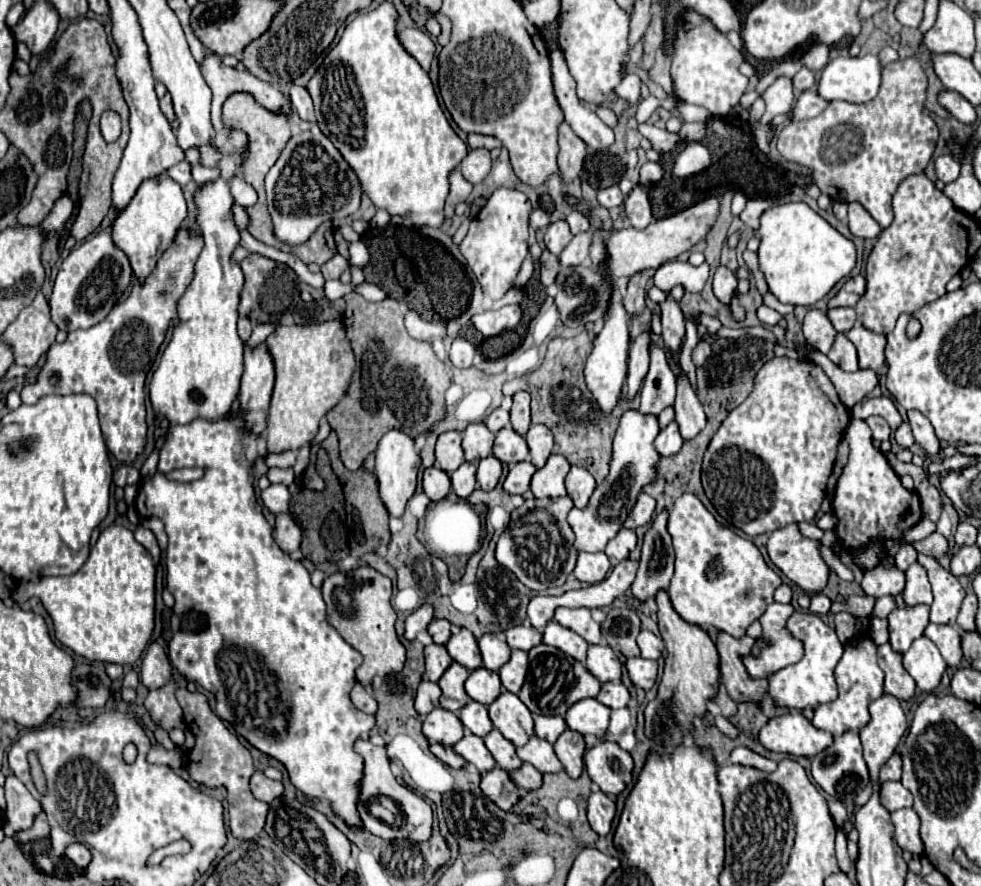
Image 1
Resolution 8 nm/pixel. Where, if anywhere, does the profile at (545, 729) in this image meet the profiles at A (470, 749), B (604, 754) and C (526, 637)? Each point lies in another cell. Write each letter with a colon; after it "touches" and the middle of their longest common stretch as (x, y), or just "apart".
A: apart
B: apart
C: apart

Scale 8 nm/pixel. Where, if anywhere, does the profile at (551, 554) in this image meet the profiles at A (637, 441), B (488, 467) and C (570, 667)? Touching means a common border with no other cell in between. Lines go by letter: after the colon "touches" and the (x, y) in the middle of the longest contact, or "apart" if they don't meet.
A: touches (572, 529)
B: apart
C: apart

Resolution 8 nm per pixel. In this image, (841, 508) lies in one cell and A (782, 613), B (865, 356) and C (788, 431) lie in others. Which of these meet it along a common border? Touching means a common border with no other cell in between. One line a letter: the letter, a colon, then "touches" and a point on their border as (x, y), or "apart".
A: apart
B: apart
C: touches (846, 427)

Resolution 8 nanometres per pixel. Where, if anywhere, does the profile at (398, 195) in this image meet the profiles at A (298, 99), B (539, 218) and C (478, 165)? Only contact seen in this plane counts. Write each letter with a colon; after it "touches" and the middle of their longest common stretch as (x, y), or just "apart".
A: touches (313, 104)
B: apart
C: touches (463, 158)

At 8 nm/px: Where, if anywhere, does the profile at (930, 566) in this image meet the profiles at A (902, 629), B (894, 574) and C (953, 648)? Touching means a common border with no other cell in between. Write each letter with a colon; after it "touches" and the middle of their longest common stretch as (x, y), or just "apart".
A: touches (929, 613)
B: apart
C: touches (944, 623)

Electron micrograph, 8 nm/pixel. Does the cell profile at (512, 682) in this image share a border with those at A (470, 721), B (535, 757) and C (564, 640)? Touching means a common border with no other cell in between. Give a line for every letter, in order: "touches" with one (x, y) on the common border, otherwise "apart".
A: apart
B: apart
C: apart

